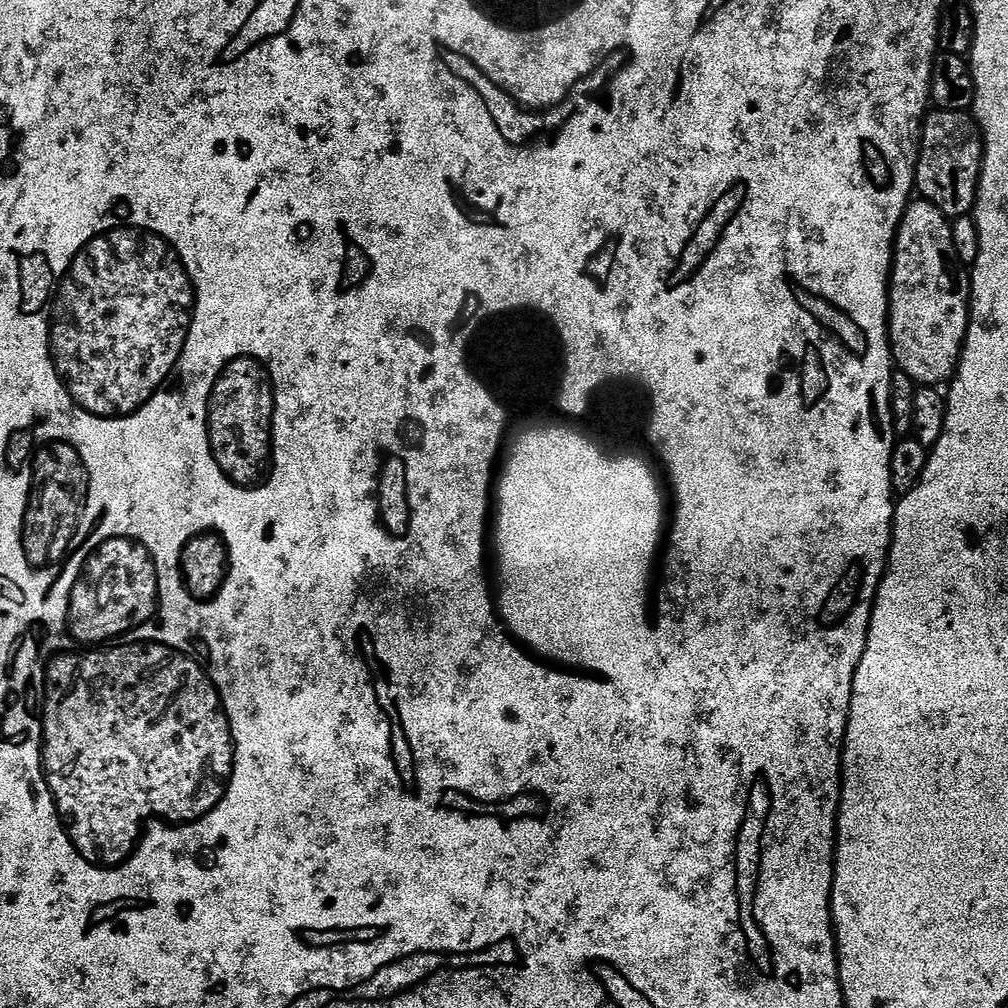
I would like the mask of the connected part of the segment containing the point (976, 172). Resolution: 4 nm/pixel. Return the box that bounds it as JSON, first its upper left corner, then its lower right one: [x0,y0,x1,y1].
[915,110,984,218]

